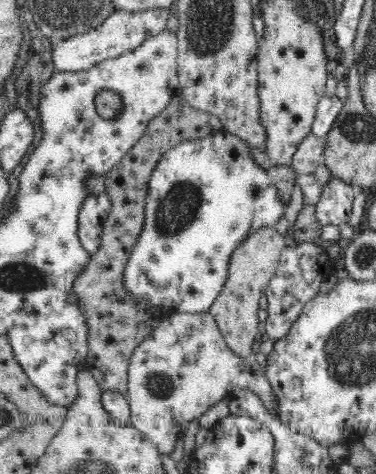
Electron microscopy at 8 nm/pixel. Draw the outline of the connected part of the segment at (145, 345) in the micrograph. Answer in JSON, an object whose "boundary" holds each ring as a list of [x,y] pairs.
{"boundary":[[[210,312],[166,314],[159,326],[156,326],[133,351],[128,364],[126,398],[130,407],[130,424],[147,437],[161,455],[169,457],[187,426],[213,410],[214,406],[220,404],[236,389],[251,390],[252,393],[257,394],[264,406],[275,416],[277,403],[273,399],[268,379],[263,374],[253,371],[247,360],[239,358],[227,346]]]}

